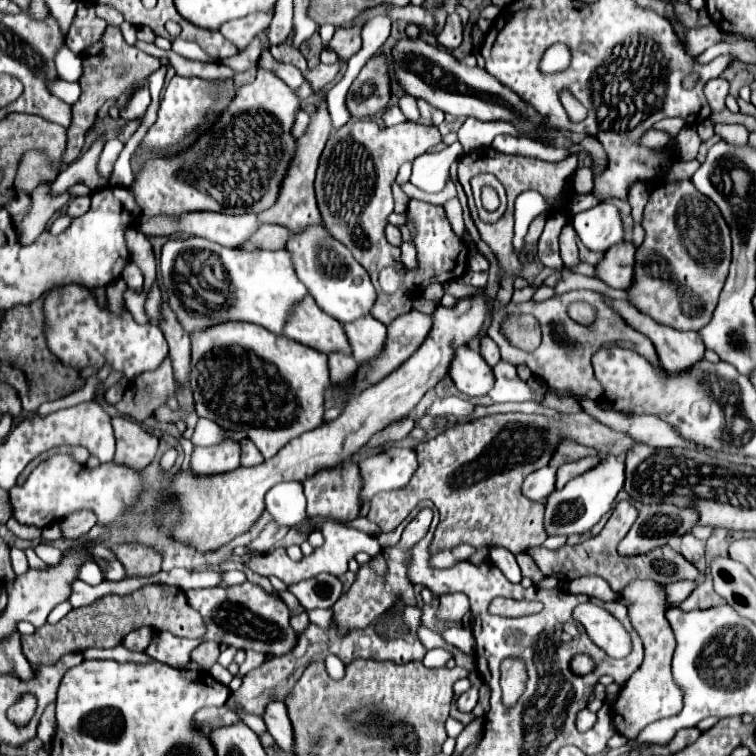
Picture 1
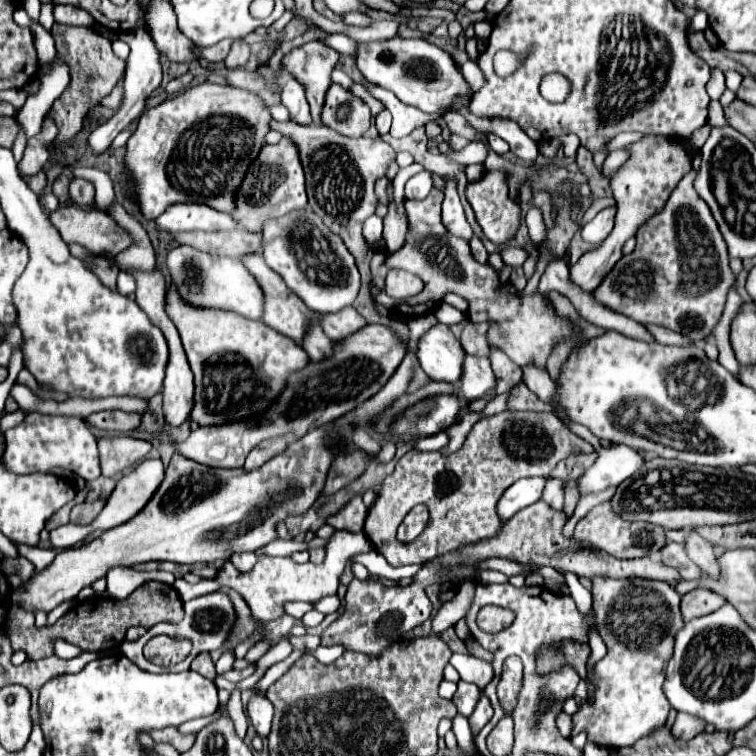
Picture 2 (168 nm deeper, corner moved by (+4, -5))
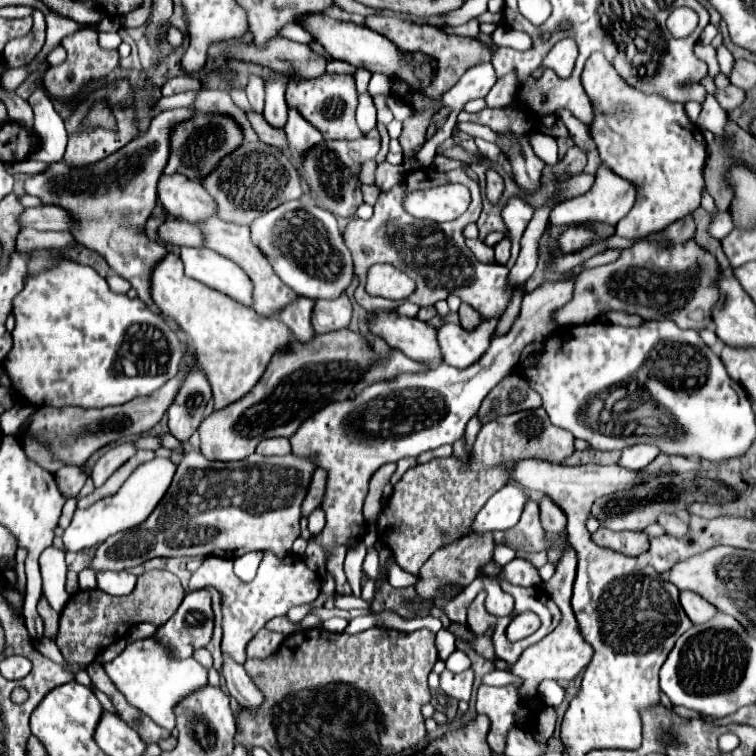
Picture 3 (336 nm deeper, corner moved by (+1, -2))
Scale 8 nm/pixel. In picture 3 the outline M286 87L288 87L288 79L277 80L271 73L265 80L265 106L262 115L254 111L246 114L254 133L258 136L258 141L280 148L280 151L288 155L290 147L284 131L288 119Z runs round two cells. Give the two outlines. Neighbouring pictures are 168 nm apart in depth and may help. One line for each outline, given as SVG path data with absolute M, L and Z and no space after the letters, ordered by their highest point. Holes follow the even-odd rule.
M271 73L265 80L265 106L262 115L272 128L285 129L288 119L288 107L285 100L285 91L288 79L275 79Z
M254 111L246 114L254 133L258 136L258 141L280 148L280 151L284 151L286 155L290 154L288 137L284 129L272 128L272 125L265 121L264 115L256 114Z

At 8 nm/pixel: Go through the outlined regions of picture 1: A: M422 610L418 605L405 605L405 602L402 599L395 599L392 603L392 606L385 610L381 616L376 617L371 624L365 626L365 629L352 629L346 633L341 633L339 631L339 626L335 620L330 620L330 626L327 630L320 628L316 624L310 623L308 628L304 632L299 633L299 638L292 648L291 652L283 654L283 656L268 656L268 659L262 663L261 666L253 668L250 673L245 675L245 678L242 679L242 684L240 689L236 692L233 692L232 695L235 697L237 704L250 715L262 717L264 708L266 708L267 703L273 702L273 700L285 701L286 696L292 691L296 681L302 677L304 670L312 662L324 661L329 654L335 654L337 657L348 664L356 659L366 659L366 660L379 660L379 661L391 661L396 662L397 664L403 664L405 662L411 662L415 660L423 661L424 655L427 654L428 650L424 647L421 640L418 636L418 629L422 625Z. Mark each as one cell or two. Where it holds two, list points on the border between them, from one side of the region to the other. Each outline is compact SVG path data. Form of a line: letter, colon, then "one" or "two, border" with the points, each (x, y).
A: one

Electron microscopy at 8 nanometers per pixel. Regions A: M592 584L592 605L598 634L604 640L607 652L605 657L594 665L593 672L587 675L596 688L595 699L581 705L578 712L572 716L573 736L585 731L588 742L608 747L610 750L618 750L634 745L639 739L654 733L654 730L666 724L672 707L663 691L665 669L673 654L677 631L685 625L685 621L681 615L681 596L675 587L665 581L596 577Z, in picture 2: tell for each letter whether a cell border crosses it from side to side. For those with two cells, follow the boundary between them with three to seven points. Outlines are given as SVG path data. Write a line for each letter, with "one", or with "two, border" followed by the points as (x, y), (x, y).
A: one

